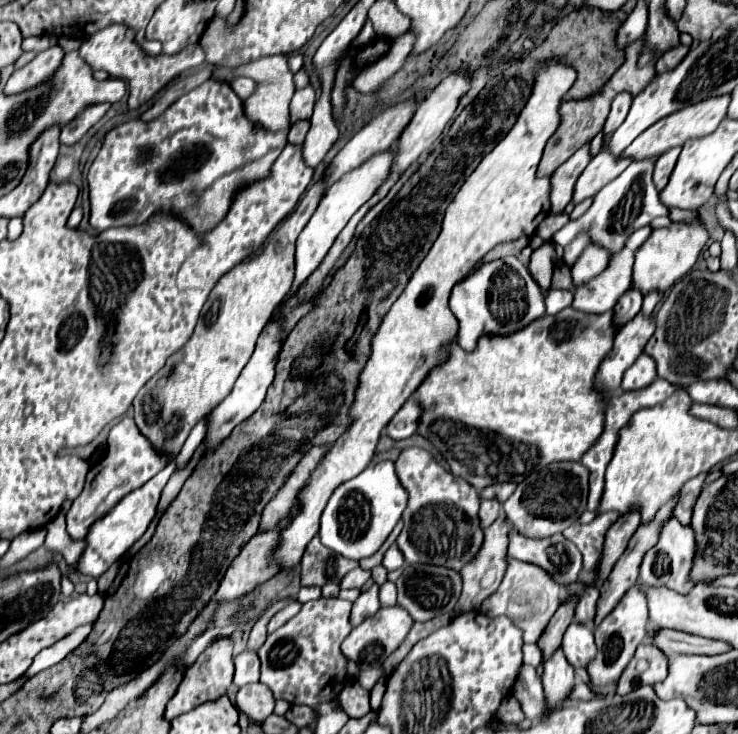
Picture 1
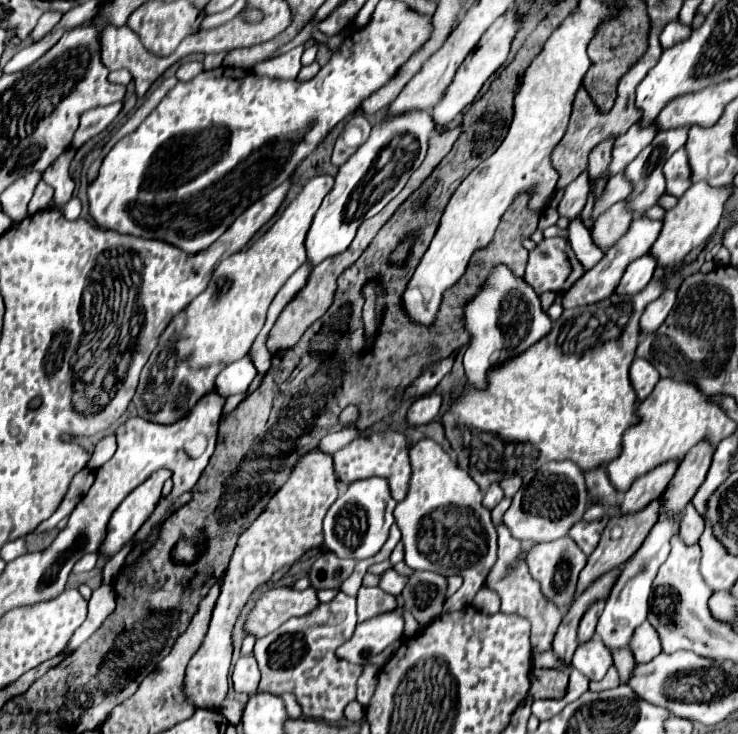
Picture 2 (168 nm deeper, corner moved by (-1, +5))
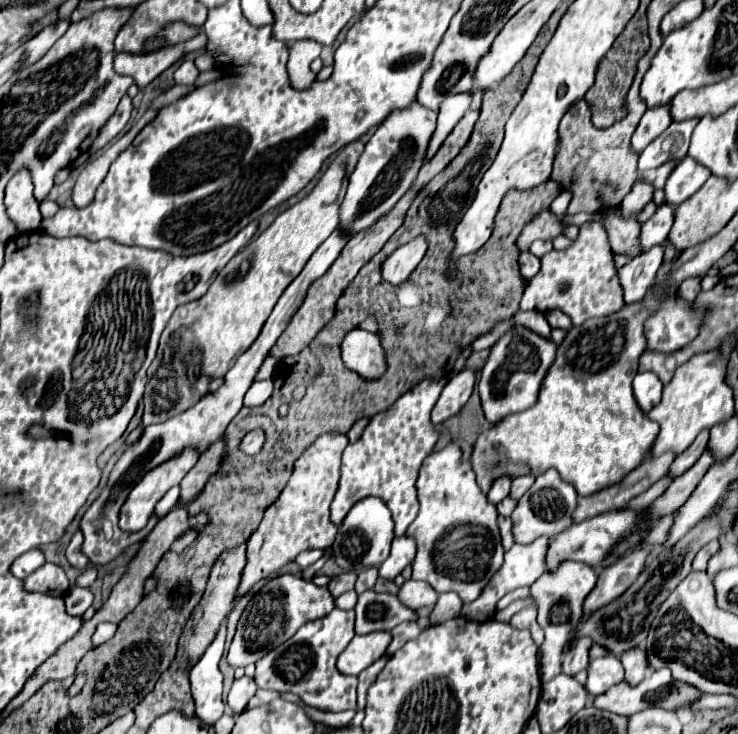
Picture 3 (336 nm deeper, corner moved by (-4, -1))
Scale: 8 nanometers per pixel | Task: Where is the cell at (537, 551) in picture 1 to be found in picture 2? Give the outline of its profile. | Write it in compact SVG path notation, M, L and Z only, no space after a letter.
M570 536L552 540L552 542L546 542L546 544L532 544L528 548L524 560L526 560L528 568L530 568L530 574L536 580L540 580L542 592L546 594L546 598L552 600L554 604L558 604L558 608L562 608L566 612L570 608L570 602L572 602L572 596L574 596L578 574L586 566L584 552L578 548L578 544Z

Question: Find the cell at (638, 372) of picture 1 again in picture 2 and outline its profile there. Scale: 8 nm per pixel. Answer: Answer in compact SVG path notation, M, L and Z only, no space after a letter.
M634 358L632 366L630 366L630 382L632 382L632 388L638 396L638 400L644 400L652 392L658 378L660 378L658 372L654 370L654 366L648 360Z

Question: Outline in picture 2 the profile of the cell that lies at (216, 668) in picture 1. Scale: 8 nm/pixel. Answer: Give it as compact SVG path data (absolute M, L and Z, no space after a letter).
M308 452L298 468L290 474L290 480L272 496L264 512L242 532L232 560L222 576L220 596L216 600L210 630L186 668L184 694L186 702L196 708L218 710L228 692L228 672L232 660L232 628L248 602L250 594L264 582L268 582L284 566L294 566L304 558L304 554L322 544L322 518L332 502L338 498L334 462L330 456L320 452Z

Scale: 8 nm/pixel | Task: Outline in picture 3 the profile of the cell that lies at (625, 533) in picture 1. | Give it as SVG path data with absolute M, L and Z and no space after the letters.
M703 430L703 432L693 440L693 444L675 458L675 462L673 462L673 466L671 466L671 474L677 478L677 476L681 476L685 470L689 470L689 468L699 460L699 456L703 454L703 450L707 448L707 442L709 442L709 430Z

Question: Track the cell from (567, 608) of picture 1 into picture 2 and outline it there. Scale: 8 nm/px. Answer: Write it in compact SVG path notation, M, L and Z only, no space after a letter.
M654 500L652 504L648 504L644 510L636 512L636 514L630 514L630 516L614 516L614 518L610 518L608 526L606 526L604 532L602 532L600 544L598 544L596 550L588 556L588 564L586 564L584 570L580 572L580 578L578 578L578 586L576 586L574 598L578 598L594 580L598 580L600 576L604 576L606 572L620 568L620 566L642 546L642 540L646 540L650 528L652 528L652 526L656 524L656 520L658 520L658 510L660 510L660 500Z

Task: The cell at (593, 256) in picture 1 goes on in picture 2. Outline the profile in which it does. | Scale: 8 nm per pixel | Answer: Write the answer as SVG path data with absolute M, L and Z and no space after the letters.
M622 202L614 204L608 212L604 212L592 228L592 242L598 248L610 248L616 240L620 240L620 236L626 232L626 228L630 226L630 216L626 216L626 212L622 212Z

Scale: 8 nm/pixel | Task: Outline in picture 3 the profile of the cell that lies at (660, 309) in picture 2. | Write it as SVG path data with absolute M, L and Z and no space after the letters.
M697 276L697 278L687 278L685 282L681 282L679 290L681 290L681 296L683 296L683 298L689 298L689 300L693 302L693 298L701 292L701 276Z

